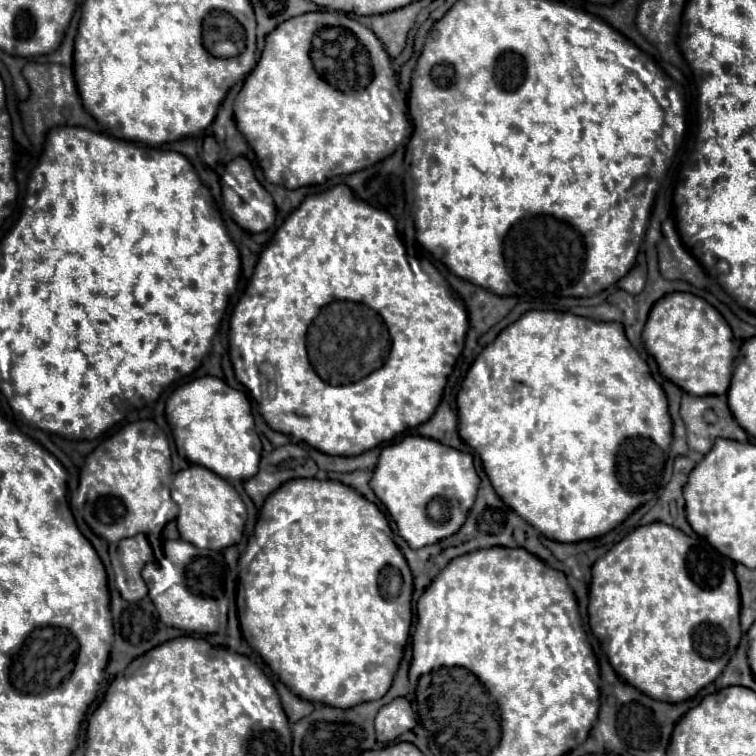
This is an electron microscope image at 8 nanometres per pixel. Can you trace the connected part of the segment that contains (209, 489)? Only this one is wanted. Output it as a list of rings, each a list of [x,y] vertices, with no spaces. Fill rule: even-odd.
[[[191,465],[179,471],[171,485],[171,499],[179,505],[177,529],[183,541],[197,545],[199,549],[225,549],[241,541],[243,527],[247,521],[247,509],[239,493],[225,479],[201,469],[201,465]]]

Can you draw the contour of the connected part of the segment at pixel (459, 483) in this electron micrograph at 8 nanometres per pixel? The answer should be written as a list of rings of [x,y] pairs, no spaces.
[[[409,435],[399,443],[383,447],[371,479],[371,489],[387,507],[399,535],[411,549],[421,549],[453,535],[465,523],[467,511],[475,501],[477,487],[479,477],[469,453],[419,435]]]

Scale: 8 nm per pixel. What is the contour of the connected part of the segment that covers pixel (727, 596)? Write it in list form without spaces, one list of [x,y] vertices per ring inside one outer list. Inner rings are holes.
[[[665,523],[643,525],[643,527],[637,527],[633,533],[629,533],[623,541],[619,541],[605,557],[601,557],[593,565],[591,573],[589,627],[591,627],[593,635],[601,641],[601,647],[607,653],[609,663],[613,665],[617,675],[623,677],[629,685],[633,685],[635,689],[641,689],[641,693],[645,693],[653,699],[667,701],[667,703],[679,703],[679,701],[685,701],[685,699],[697,695],[699,689],[713,683],[717,679],[717,675],[725,669],[725,665],[729,663],[729,659],[735,653],[737,643],[741,639],[741,629],[739,629],[739,605],[741,605],[741,601],[739,601],[739,583],[737,583],[737,577],[733,573],[733,561],[729,561],[729,567],[727,567],[727,559],[723,555],[719,555],[709,543],[699,541],[699,539],[691,539],[681,529],[665,525]]]

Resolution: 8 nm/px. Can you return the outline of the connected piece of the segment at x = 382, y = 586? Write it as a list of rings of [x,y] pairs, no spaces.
[[[297,479],[287,481],[277,493],[271,493],[261,508],[254,532],[248,540],[245,552],[239,560],[239,578],[237,589],[237,613],[241,633],[245,641],[259,651],[264,662],[281,675],[279,679],[301,699],[311,703],[325,703],[339,709],[349,709],[365,701],[381,699],[393,681],[393,675],[397,673],[399,661],[403,657],[403,647],[409,639],[411,631],[411,593],[413,593],[413,577],[409,571],[409,565],[397,545],[391,539],[391,527],[387,517],[379,511],[379,507],[371,501],[367,501],[363,495],[359,495],[355,489],[339,483],[339,481],[319,481],[319,479]]]

